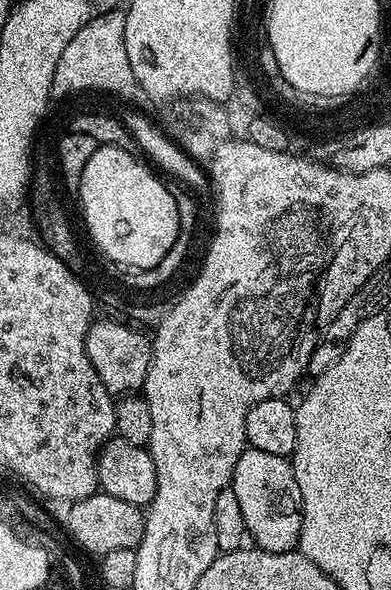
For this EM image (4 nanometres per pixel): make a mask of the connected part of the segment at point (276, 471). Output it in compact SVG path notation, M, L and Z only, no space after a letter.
M245 449L244 455L238 460L238 464L232 473L230 483L234 496L238 496L238 505L242 508L242 520L246 520L246 528L257 547L266 552L286 552L296 550L300 545L300 529L304 519L302 508L302 492L298 488L298 480L294 480L292 464L288 458L274 456L271 452L258 452Z

